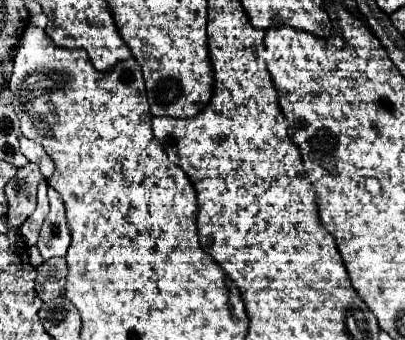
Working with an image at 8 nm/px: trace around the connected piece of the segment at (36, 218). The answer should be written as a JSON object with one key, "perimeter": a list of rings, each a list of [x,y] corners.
{"perimeter":[[[42,181],[38,185],[38,207],[36,211],[22,223],[20,227],[20,233],[22,237],[26,239],[28,245],[34,245],[38,241],[38,233],[42,229],[42,221],[46,219],[46,213],[48,213],[48,197],[46,197],[46,181]]]}

